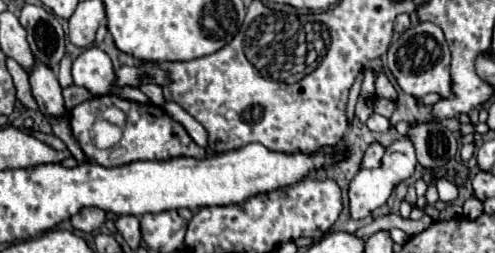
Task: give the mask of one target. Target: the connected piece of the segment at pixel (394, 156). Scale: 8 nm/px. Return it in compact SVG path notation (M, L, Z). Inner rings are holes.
M401 138L397 142L393 142L379 168L371 168L371 170L361 170L349 184L349 218L351 220L361 220L365 216L369 216L371 212L375 212L379 206L383 206L387 202L387 198L391 196L391 192L395 190L397 184L405 182L407 178L411 178L413 170L417 166L417 158L415 158L415 150L409 138Z

